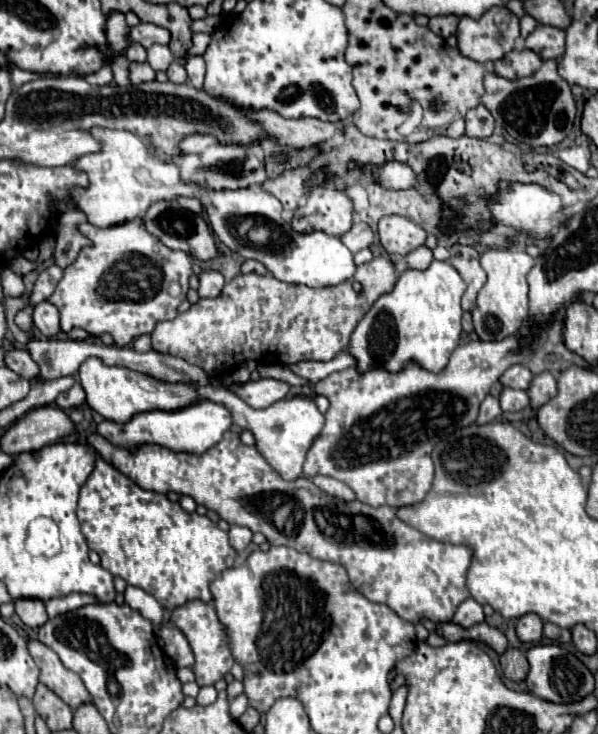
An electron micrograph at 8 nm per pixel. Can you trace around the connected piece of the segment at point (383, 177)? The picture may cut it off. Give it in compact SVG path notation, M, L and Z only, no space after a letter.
M389 160L389 162L381 164L375 170L375 176L377 176L379 184L385 186L387 190L417 188L417 178L415 178L415 172L411 170L411 166L397 162L397 160Z

